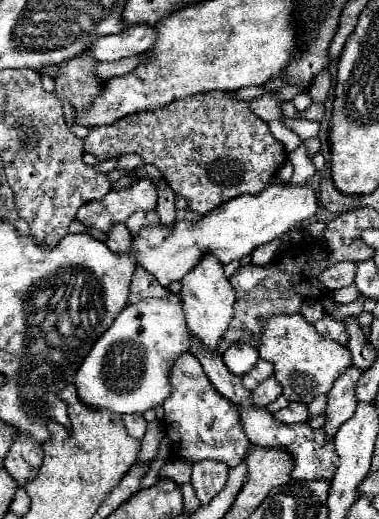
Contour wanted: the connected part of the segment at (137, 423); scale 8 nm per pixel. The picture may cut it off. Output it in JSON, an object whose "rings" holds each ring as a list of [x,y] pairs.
{"rings":[[[121,415],[121,419],[123,419],[123,423],[125,423],[127,433],[129,433],[133,439],[143,439],[145,429],[147,429],[147,421],[143,419],[143,415]]]}

